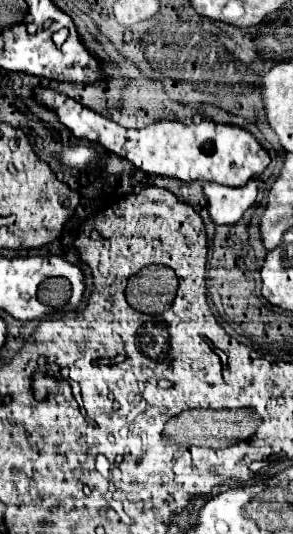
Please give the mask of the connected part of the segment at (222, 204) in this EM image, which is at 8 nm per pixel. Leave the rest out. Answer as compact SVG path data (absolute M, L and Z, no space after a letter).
M251 180L241 188L225 188L221 184L203 184L207 210L217 226L235 224L257 198L257 182Z

